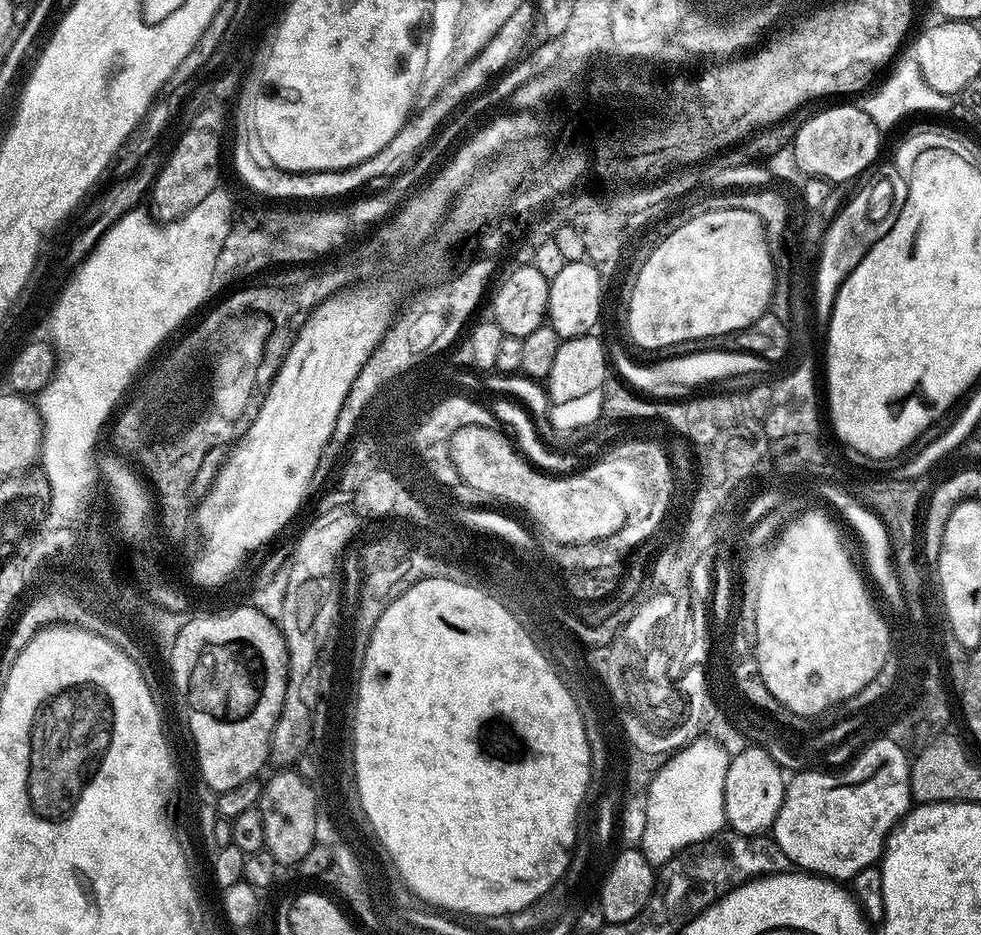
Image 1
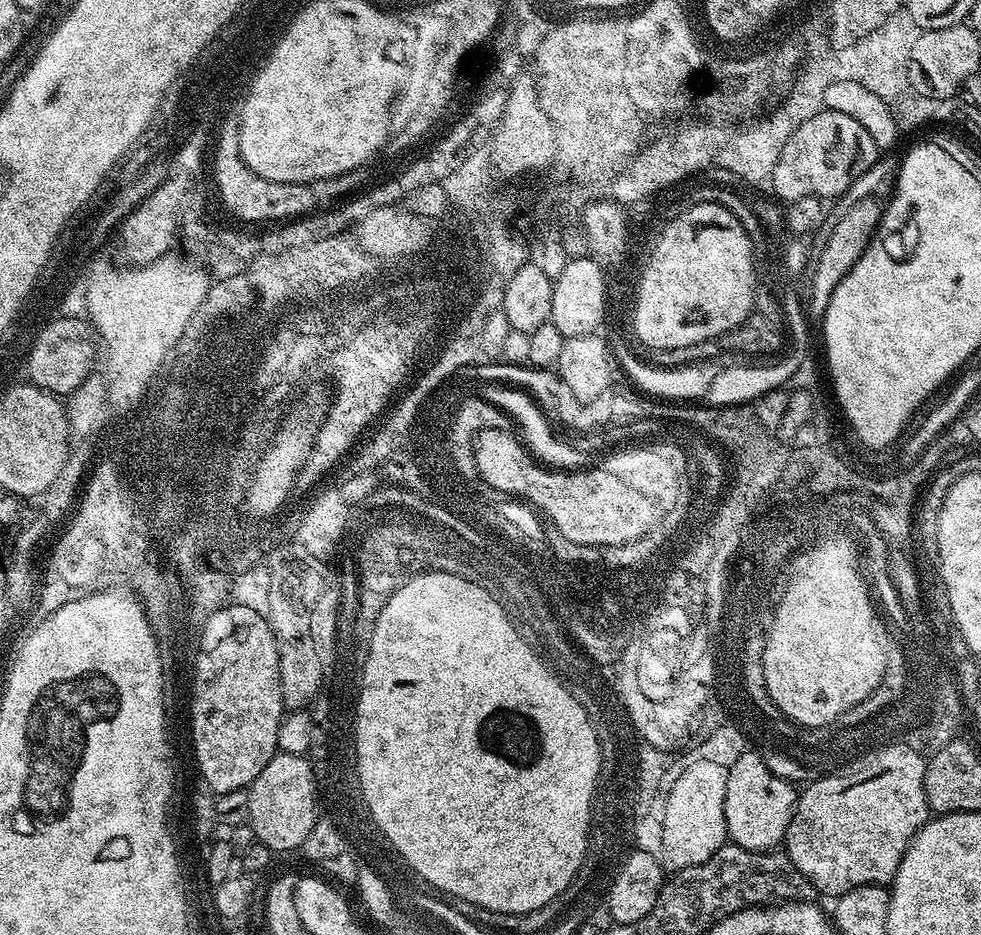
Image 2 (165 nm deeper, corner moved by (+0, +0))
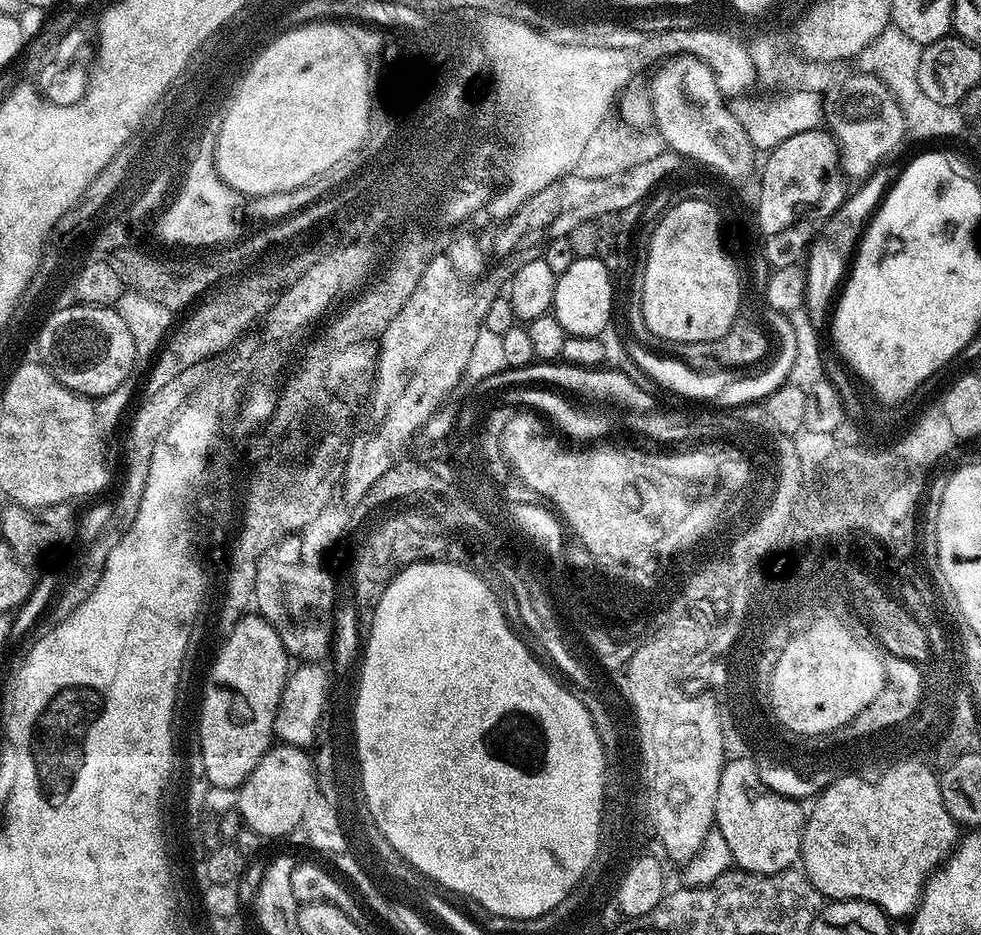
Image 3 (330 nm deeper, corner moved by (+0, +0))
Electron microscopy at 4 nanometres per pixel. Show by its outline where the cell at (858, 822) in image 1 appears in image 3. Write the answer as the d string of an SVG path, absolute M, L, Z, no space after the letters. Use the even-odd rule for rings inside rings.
M909 763L893 765L887 769L887 772L881 775L878 781L855 780L850 777L842 777L835 780L830 787L825 788L811 801L810 807L806 812L804 821L804 833L800 843L799 863L802 865L802 871L808 876L810 883L816 887L829 901L838 900L865 900L871 904L877 904L884 911L884 915L889 918L895 916L911 917L915 912L917 905L920 904L920 895L924 892L924 883L928 881L929 876L952 855L952 849L958 843L957 825L949 821L946 806L940 800L940 778L935 773L924 774L920 777L920 772L916 768L910 768Z

